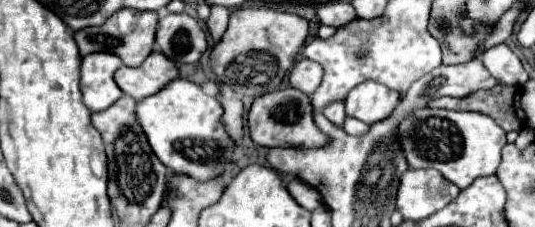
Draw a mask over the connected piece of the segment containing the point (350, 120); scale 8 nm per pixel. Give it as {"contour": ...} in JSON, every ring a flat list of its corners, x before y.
{"contour":[[345,117,343,129,347,129,347,133,351,133,351,135,363,135,369,127,367,127,363,121,355,119,355,117]]}

